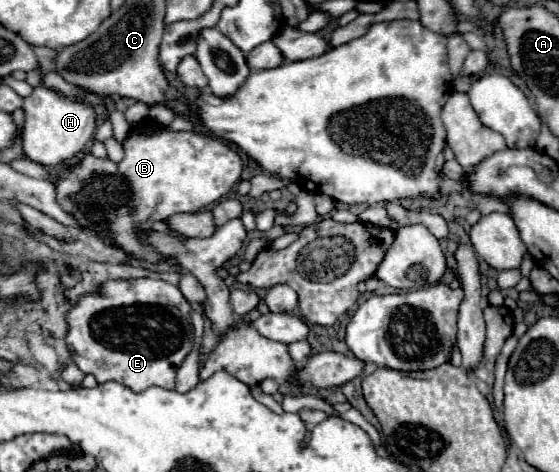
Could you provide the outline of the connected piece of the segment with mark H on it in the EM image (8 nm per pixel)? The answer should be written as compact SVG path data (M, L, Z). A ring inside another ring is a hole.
M36 86L22 104L26 126L22 130L22 150L24 156L42 166L58 166L66 158L76 156L94 136L96 120L94 108L76 100L62 100L48 88Z

